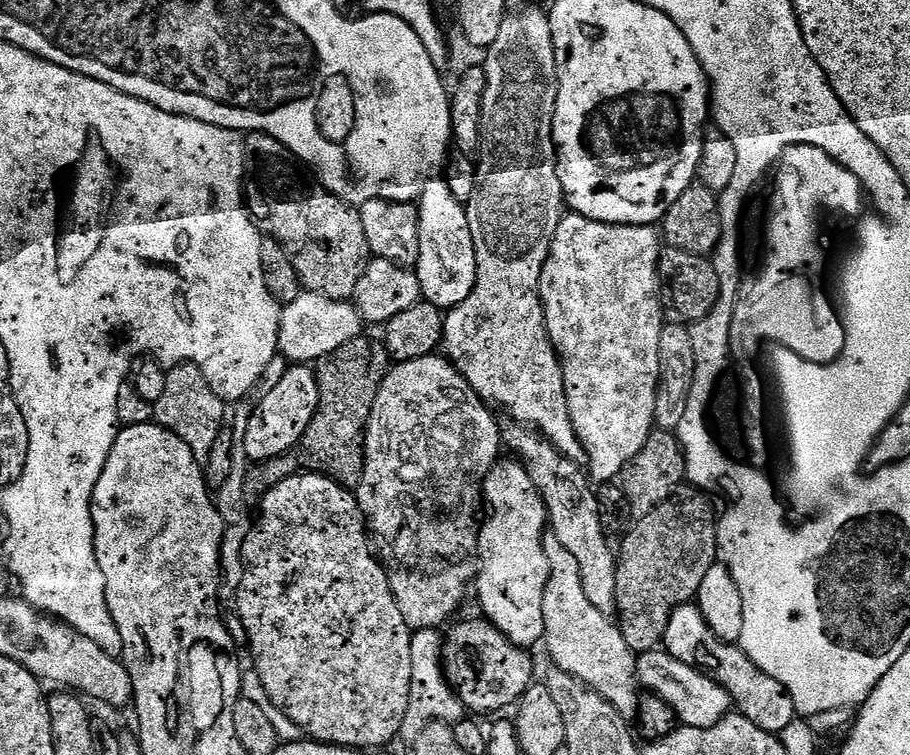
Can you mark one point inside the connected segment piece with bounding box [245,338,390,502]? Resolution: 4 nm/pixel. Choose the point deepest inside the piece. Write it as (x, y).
(348, 381)

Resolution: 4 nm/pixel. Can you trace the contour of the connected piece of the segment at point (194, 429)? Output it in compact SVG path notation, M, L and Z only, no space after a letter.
M178 364L167 369L166 390L162 393L162 398L158 398L155 407L155 423L162 425L166 430L178 434L190 450L194 450L194 458L203 462L210 454L210 449L214 447L214 442L218 439L218 434L225 431L224 408L225 401L214 394L210 382L198 370L198 366L193 364Z

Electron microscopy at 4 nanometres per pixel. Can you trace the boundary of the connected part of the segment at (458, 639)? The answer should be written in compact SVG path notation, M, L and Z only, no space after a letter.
M483 618L458 623L445 635L442 663L448 684L469 713L476 716L492 714L519 703L522 694L534 682L534 662L527 649L510 643L496 627Z

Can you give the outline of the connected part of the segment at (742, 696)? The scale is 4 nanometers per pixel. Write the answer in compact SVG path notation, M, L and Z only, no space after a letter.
M695 603L680 605L674 610L669 626L666 627L662 648L678 662L686 662L691 668L697 668L715 684L722 686L722 690L726 690L726 694L732 699L735 711L750 718L754 726L778 734L786 730L790 722L798 719L794 702L782 684L774 682L770 674L758 670L758 666L750 662L748 655L739 646L719 640L706 626L706 618L702 618Z

